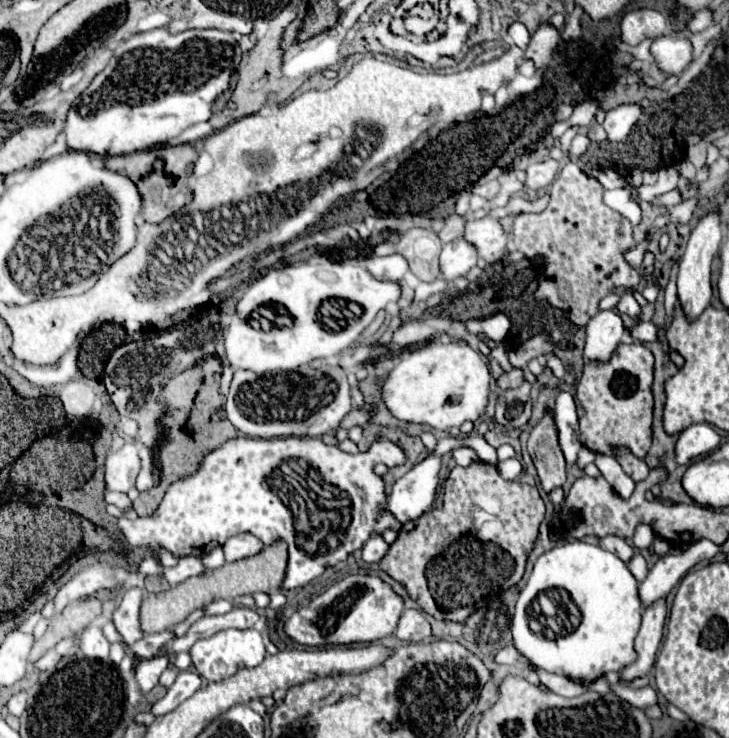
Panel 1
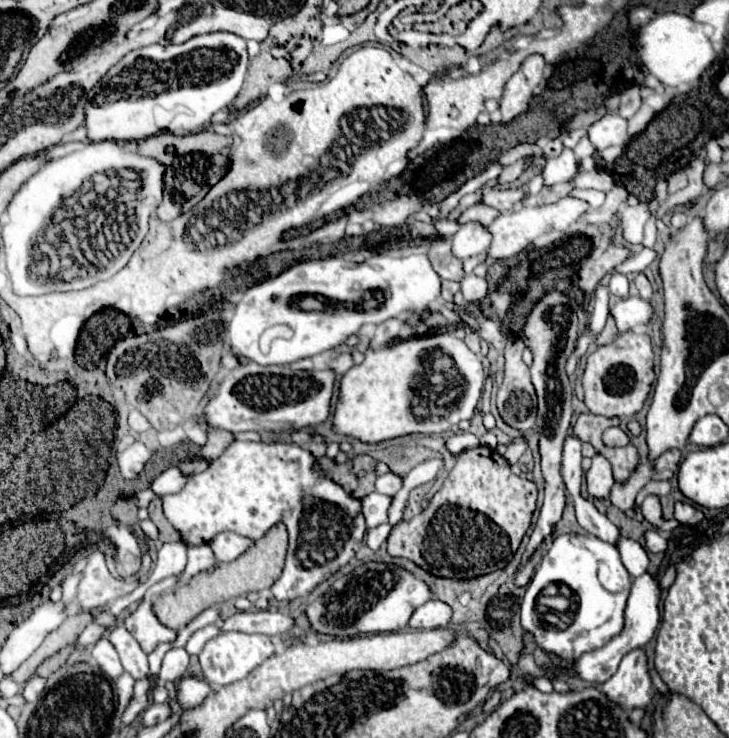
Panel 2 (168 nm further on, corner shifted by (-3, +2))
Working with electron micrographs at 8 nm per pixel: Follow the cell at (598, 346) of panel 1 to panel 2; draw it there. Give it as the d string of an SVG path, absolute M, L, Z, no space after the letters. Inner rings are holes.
M639 296L619 300L611 308L611 316L617 326L645 326L651 320L651 304Z

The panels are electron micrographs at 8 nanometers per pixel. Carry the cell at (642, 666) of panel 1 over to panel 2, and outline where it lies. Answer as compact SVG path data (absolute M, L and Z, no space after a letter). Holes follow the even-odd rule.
M645 648L627 652L619 664L619 670L601 684L601 690L627 710L651 708L657 698L657 690L649 676L649 658Z

